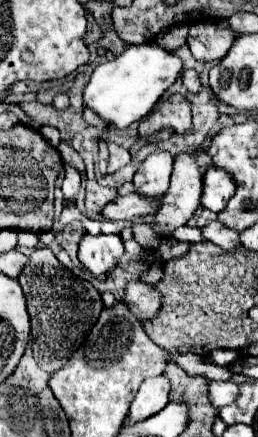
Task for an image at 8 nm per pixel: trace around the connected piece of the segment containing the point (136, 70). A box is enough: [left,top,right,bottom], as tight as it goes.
[84,43,182,129]

